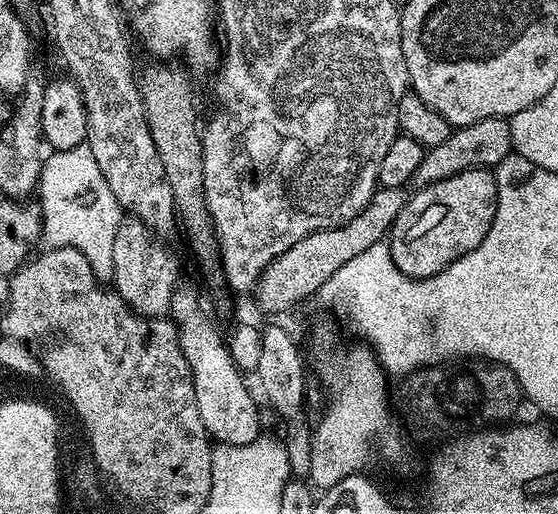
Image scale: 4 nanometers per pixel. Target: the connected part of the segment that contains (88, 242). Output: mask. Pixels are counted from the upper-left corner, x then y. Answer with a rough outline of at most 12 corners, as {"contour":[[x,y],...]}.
{"contour":[[92,149],[50,151],[41,242],[113,276],[124,218]]}

